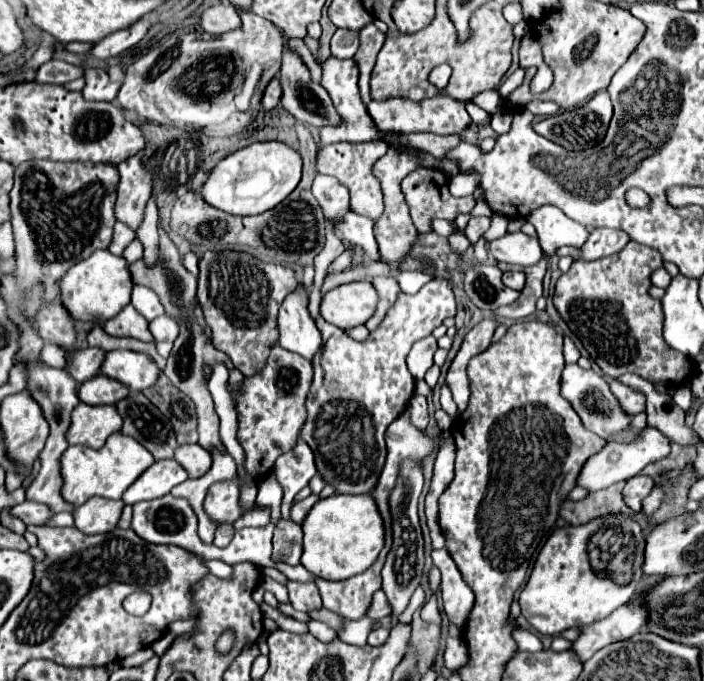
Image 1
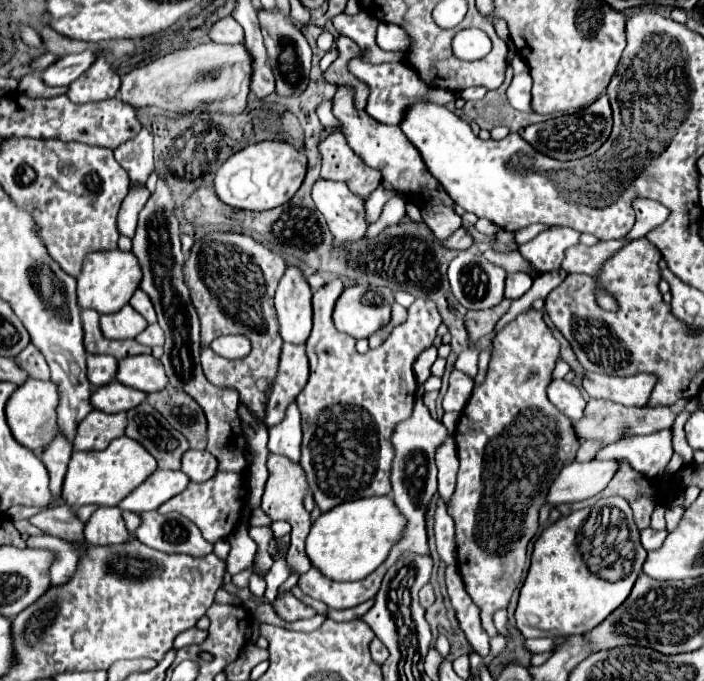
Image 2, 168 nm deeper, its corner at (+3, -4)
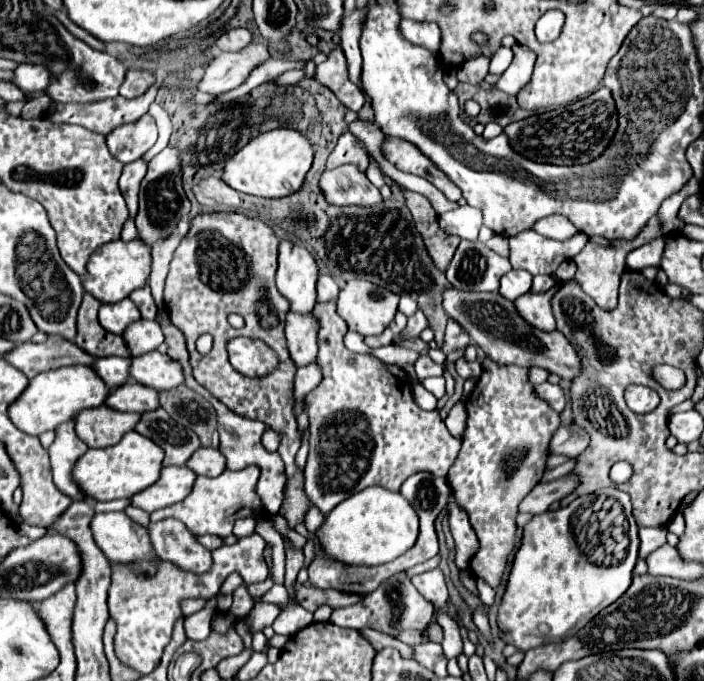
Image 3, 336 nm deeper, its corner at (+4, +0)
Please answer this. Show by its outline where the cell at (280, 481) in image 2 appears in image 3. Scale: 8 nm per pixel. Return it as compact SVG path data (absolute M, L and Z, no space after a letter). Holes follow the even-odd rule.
M270 428L262 436L262 444L266 446L266 450L276 450L280 446L280 440L282 440L282 434L278 434L276 430L270 430Z

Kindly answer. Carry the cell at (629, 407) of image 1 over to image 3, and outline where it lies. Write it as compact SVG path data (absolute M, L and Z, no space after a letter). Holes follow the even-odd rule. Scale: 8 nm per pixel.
M570 424L566 428L558 428L554 432L554 438L550 440L548 452L550 454L562 454L568 458L574 458L578 454L582 454L588 446L588 436L584 430L580 430L578 426Z

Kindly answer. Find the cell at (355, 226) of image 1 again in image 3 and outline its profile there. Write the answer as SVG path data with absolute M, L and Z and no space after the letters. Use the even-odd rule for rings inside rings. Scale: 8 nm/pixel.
M370 158L370 166L368 166L366 174L368 174L368 180L370 180L374 186L380 188L380 186L384 184L384 180L382 180L382 172L380 172L380 166L378 166L378 162L376 162L374 158Z

